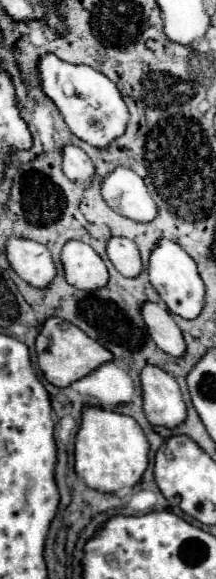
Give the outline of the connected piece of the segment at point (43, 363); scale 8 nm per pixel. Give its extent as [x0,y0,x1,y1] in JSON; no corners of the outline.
[37,317,113,387]

